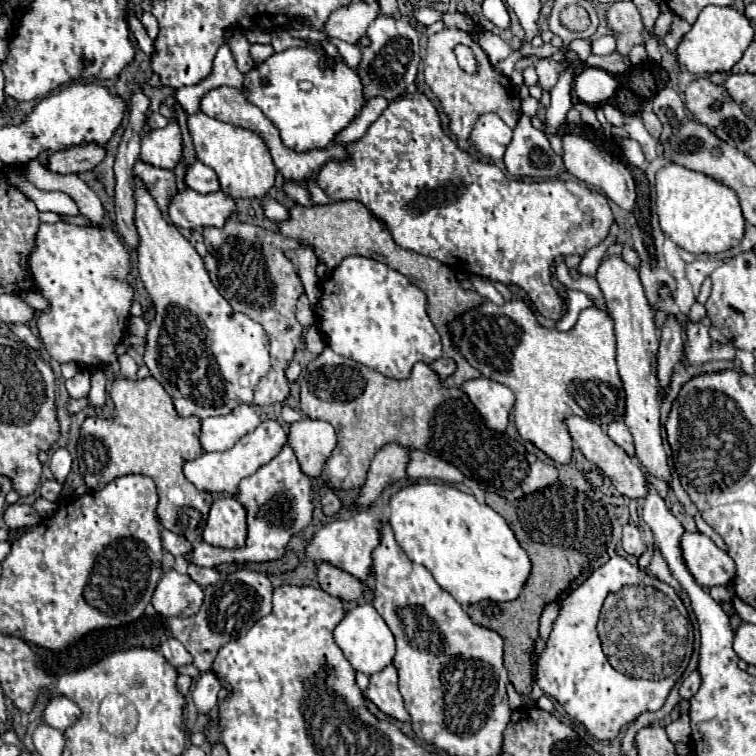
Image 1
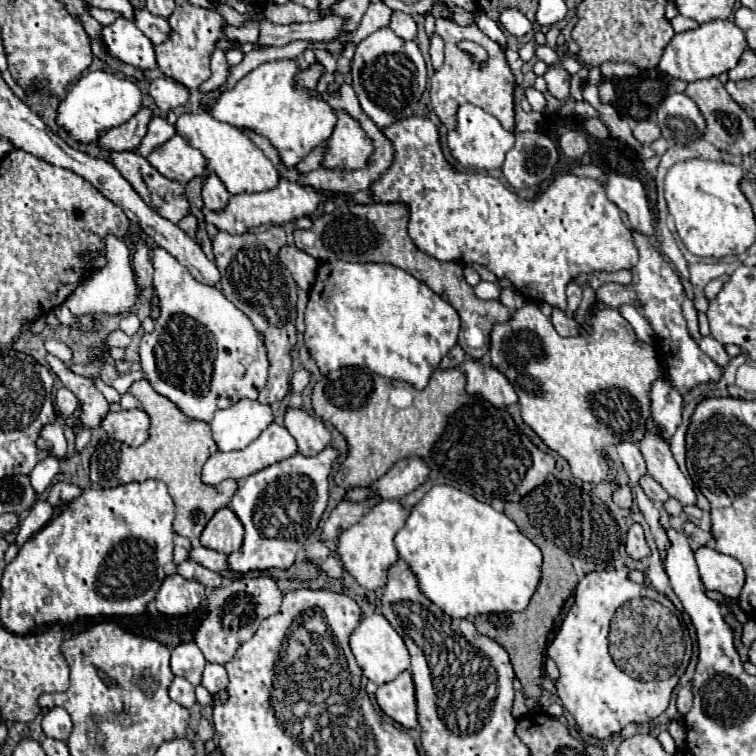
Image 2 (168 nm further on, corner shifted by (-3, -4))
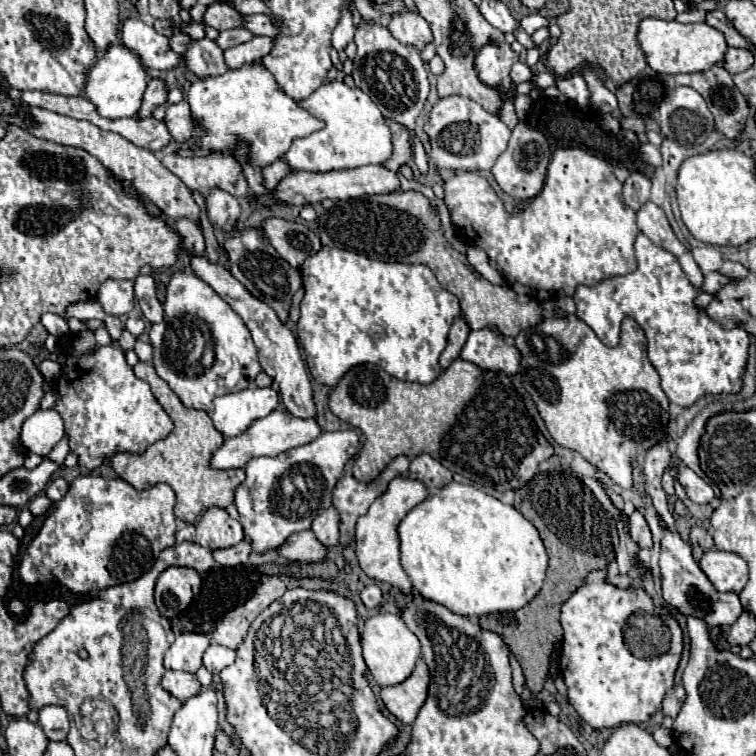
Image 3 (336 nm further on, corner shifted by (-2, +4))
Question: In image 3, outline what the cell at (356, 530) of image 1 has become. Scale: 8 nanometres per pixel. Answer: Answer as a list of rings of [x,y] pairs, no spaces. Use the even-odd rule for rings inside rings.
[[[396,478],[396,480],[390,482],[388,490],[380,498],[376,498],[372,502],[368,512],[358,518],[356,534],[354,534],[354,540],[356,540],[354,552],[356,552],[360,568],[364,570],[364,574],[368,578],[374,578],[374,580],[380,580],[380,582],[388,582],[388,584],[396,586],[398,590],[412,592],[412,582],[410,582],[410,578],[406,576],[406,572],[404,572],[404,568],[400,564],[400,548],[398,548],[400,544],[398,544],[396,528],[398,528],[400,520],[416,504],[426,500],[426,496],[428,496],[428,492],[426,492],[422,482],[410,480],[410,478]]]

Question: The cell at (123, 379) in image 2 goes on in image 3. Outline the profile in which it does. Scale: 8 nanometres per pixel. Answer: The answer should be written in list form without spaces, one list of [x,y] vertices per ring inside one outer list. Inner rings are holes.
[[[64,438],[64,440],[62,440],[62,442],[60,442],[60,444],[58,444],[50,454],[48,454],[48,458],[54,460],[54,462],[58,462],[58,464],[62,464],[68,452],[70,452],[70,448],[68,448],[68,440]]]

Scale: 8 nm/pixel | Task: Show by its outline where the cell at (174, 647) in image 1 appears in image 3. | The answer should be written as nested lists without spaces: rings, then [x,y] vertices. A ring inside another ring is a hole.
[[[196,632],[180,634],[164,654],[164,666],[168,670],[184,670],[194,674],[202,666],[202,654],[208,646],[210,640],[206,634]]]

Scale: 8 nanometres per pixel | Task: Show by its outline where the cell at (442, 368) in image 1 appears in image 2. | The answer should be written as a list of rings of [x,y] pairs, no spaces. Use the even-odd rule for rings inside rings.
[[[455,344],[447,352],[447,356],[441,360],[441,368],[457,368],[457,366],[463,364],[463,360],[465,360],[465,352],[463,352],[463,348],[459,344]]]

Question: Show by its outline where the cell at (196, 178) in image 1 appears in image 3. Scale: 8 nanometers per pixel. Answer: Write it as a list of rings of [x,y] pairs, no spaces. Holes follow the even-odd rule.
[[[214,188],[214,192],[208,194],[206,198],[206,208],[210,222],[218,226],[222,232],[232,232],[236,226],[236,220],[240,216],[240,202],[238,198],[230,196],[228,192],[222,192],[220,188]]]

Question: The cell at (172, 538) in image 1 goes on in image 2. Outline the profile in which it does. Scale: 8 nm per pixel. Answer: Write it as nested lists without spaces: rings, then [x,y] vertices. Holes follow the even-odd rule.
[[[203,546],[191,550],[191,558],[195,562],[203,564],[205,568],[211,568],[211,570],[217,570],[217,572],[223,572],[223,570],[229,568],[229,556],[227,554],[221,554],[221,552],[203,548]]]

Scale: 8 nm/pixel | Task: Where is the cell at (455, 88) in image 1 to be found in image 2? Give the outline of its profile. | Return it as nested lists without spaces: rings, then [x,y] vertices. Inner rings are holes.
[[[439,20],[435,22],[435,34],[443,38],[445,42],[445,64],[441,70],[437,70],[431,78],[431,104],[435,114],[441,118],[441,122],[447,128],[455,128],[455,108],[463,102],[471,102],[485,112],[493,114],[501,126],[509,132],[513,132],[513,88],[515,88],[515,76],[509,68],[509,62],[505,58],[505,50],[493,42],[487,34],[483,34],[477,24],[459,26],[453,20]],[[471,40],[487,50],[487,62],[475,64],[467,52],[463,52],[457,42]]]

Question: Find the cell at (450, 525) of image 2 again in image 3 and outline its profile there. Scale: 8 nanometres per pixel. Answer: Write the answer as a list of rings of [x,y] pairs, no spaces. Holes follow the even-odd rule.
[[[450,482],[438,494],[414,506],[398,526],[402,566],[414,588],[432,602],[438,602],[462,616],[480,616],[490,612],[510,612],[526,606],[542,588],[548,556],[538,530],[514,508],[504,506],[494,496],[470,484]]]

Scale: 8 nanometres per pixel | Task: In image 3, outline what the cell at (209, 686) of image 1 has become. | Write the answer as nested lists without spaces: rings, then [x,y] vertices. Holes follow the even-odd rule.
[[[210,644],[208,650],[204,652],[204,666],[206,666],[208,672],[220,674],[224,668],[228,668],[234,662],[234,656],[236,656],[234,650]]]

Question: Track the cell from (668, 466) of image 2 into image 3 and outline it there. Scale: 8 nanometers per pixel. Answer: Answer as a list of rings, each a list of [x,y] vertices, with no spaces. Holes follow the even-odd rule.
[[[674,466],[674,478],[684,486],[688,498],[696,504],[708,504],[712,498],[714,498],[714,492],[712,492],[712,486],[706,484],[700,476],[696,476],[690,468],[686,466]]]

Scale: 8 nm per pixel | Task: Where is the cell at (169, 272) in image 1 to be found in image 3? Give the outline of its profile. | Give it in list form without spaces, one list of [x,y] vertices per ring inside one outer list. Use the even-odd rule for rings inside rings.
[[[174,266],[170,274],[170,282],[166,286],[164,322],[152,324],[148,330],[148,338],[154,350],[152,366],[156,374],[174,390],[180,402],[188,408],[212,412],[212,400],[216,396],[248,388],[254,382],[254,378],[262,372],[258,362],[258,350],[252,342],[250,330],[246,328],[244,320],[204,280],[200,280],[194,274],[186,274],[180,266]]]

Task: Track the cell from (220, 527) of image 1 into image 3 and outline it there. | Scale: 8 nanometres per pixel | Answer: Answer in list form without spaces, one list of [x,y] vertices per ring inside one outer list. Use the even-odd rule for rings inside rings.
[[[208,508],[196,522],[196,538],[210,550],[218,550],[242,542],[244,532],[240,522],[230,518],[224,508]]]

